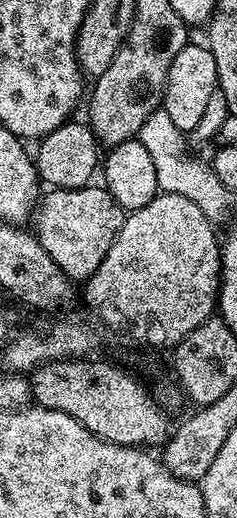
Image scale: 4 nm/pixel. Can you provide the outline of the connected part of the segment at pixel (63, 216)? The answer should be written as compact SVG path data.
M88 184L81 188L61 188L60 190L51 188L40 197L33 211L33 223L35 222L33 233L38 238L41 248L45 248L49 256L53 256L53 264L57 264L61 272L65 272L72 280L78 280L78 278L86 280L99 270L101 260L105 260L117 232L121 232L124 217L124 210L102 185Z

